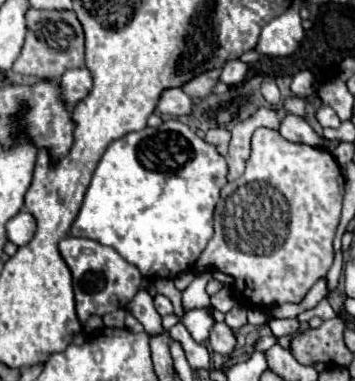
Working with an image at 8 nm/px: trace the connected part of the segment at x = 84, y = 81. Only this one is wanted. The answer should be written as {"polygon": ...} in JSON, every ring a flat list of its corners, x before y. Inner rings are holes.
{"polygon":[[86,67,80,69,68,69,68,73,60,79,62,99,68,109,76,107,92,89,92,73,88,73]]}

